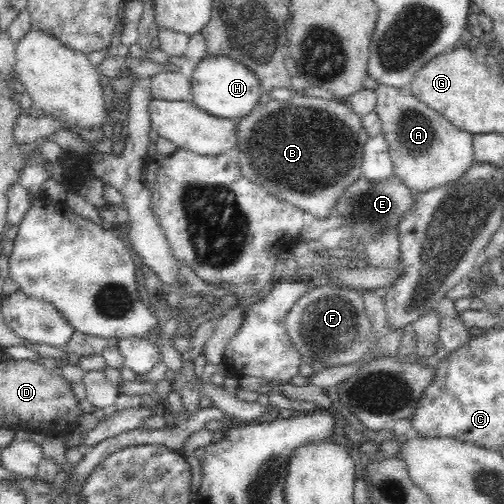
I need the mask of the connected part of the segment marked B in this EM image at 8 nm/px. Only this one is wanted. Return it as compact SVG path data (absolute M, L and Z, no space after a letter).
M294 93L288 100L279 102L274 99L270 99L266 103L259 102L258 106L255 106L254 110L250 111L246 116L237 119L236 124L236 146L234 149L238 152L238 166L242 177L246 178L253 184L258 184L261 188L264 188L269 196L274 196L277 200L285 202L286 204L292 204L294 208L298 208L301 212L307 215L308 219L326 219L332 216L332 210L334 210L334 204L340 200L342 194L346 194L346 188L350 184L354 184L358 178L361 178L361 167L364 156L364 147L366 146L368 135L364 130L361 123L361 118L348 107L345 101L324 98L310 97L305 93Z

